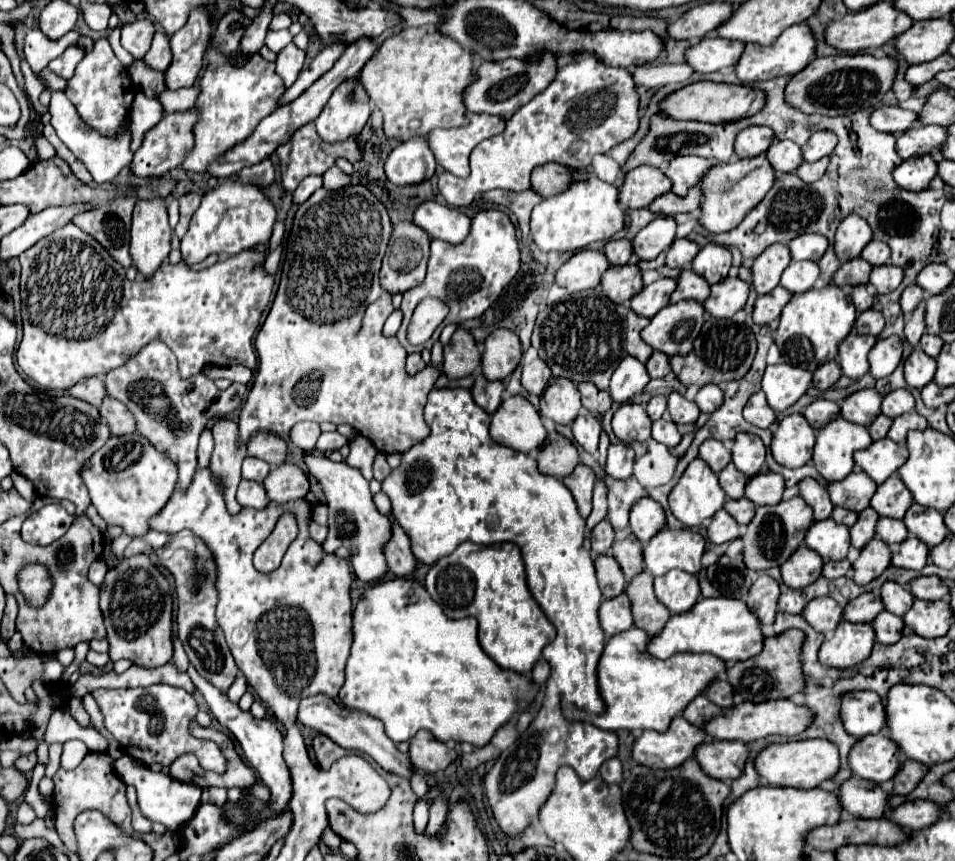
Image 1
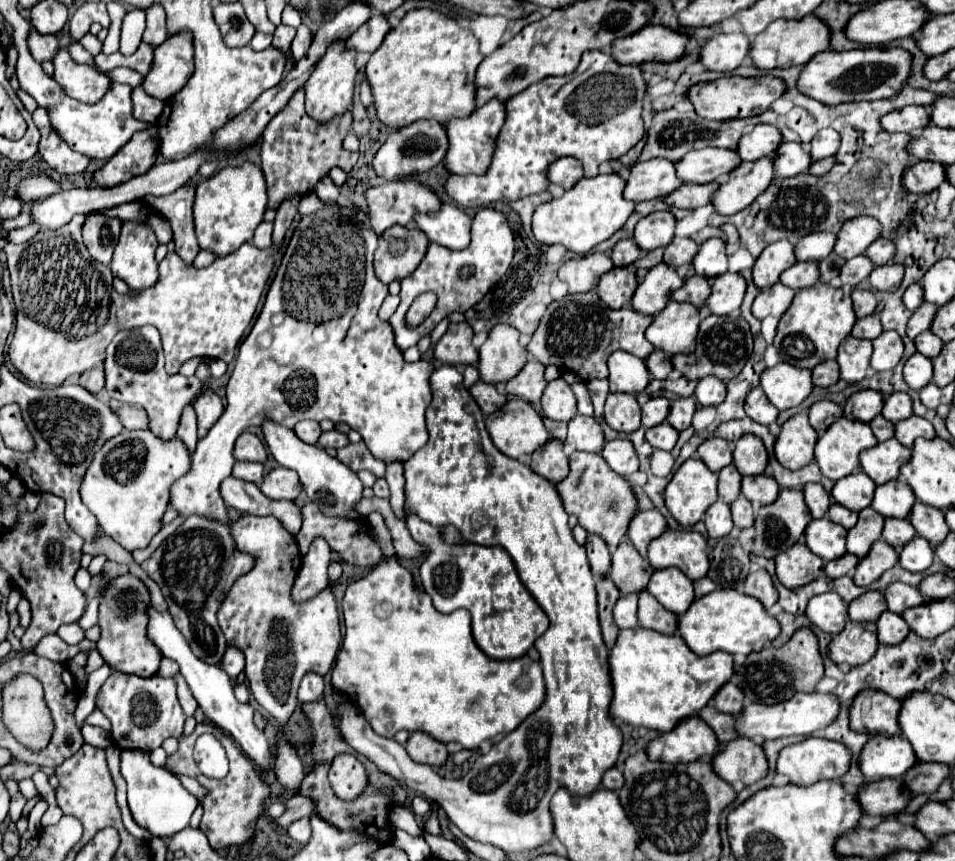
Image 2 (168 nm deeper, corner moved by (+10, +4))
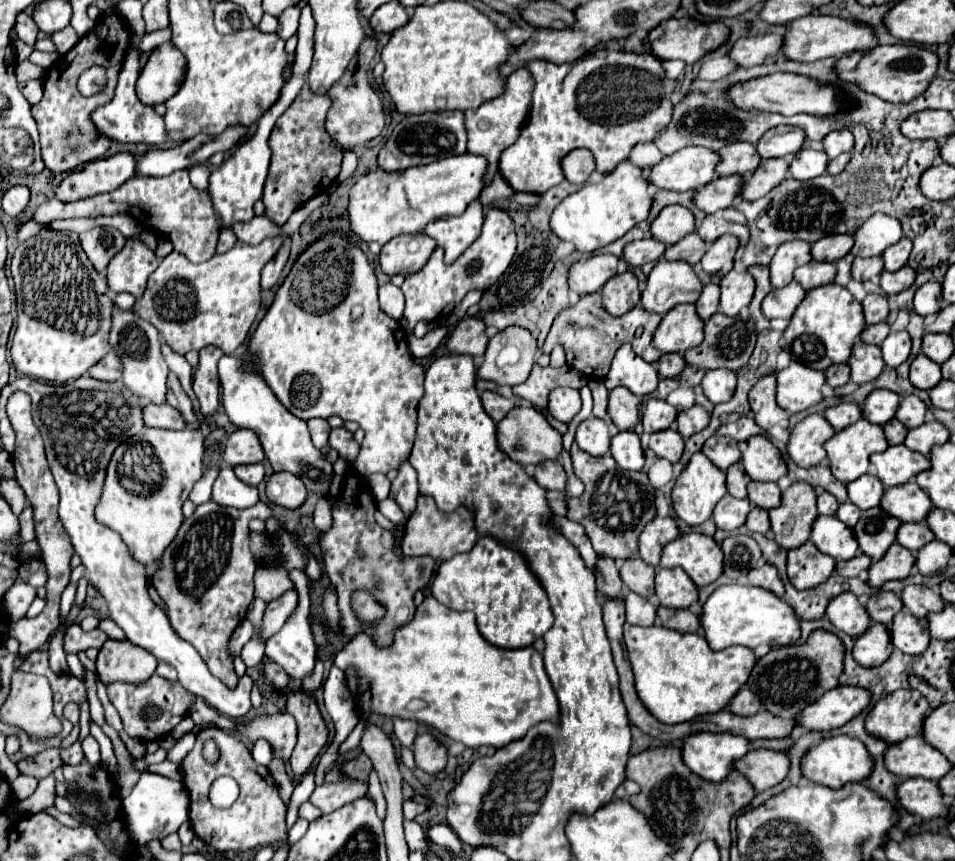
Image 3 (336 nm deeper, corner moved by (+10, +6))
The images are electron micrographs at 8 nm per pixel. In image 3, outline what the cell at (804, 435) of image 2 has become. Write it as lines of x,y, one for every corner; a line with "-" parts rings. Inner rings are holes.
814,413
804,417
790,433
788,439
788,455
798,467
814,467
820,461
826,459
824,443
834,435
836,431
830,427
830,423

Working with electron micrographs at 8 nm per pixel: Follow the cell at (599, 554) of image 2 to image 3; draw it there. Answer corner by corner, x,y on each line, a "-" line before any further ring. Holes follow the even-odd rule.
598,557
594,575
598,591
602,591
606,597
622,597
622,579
616,561
612,561
610,557

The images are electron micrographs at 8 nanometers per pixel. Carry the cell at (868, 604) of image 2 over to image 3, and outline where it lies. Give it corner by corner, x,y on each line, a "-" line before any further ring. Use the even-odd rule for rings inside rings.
878,591
874,593
868,603
866,603
866,611
870,615
870,619
874,623
884,623
890,625
892,617
902,609
902,601
896,593
888,593
888,591

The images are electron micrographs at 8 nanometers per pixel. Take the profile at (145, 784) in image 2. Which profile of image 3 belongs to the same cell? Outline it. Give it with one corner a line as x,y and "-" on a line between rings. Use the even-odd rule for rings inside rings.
142,771
136,787
124,799
124,817
130,839
136,845
144,845
150,839
164,839
170,833
176,833
182,823
188,821
188,793
180,781
172,781
158,773

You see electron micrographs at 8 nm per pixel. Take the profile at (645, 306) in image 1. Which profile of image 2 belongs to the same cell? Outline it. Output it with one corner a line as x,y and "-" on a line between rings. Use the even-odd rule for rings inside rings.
658,263
648,271
644,281
638,285
634,297
632,297
632,309
640,311
642,315
656,315
660,313
668,301
670,295
684,285
684,279
678,277
676,269
668,267
666,263

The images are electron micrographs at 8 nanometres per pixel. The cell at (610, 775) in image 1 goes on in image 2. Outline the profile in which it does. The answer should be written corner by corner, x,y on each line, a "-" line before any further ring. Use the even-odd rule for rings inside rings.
608,769
602,779
602,787
610,791
620,791
624,787
624,775
618,769

